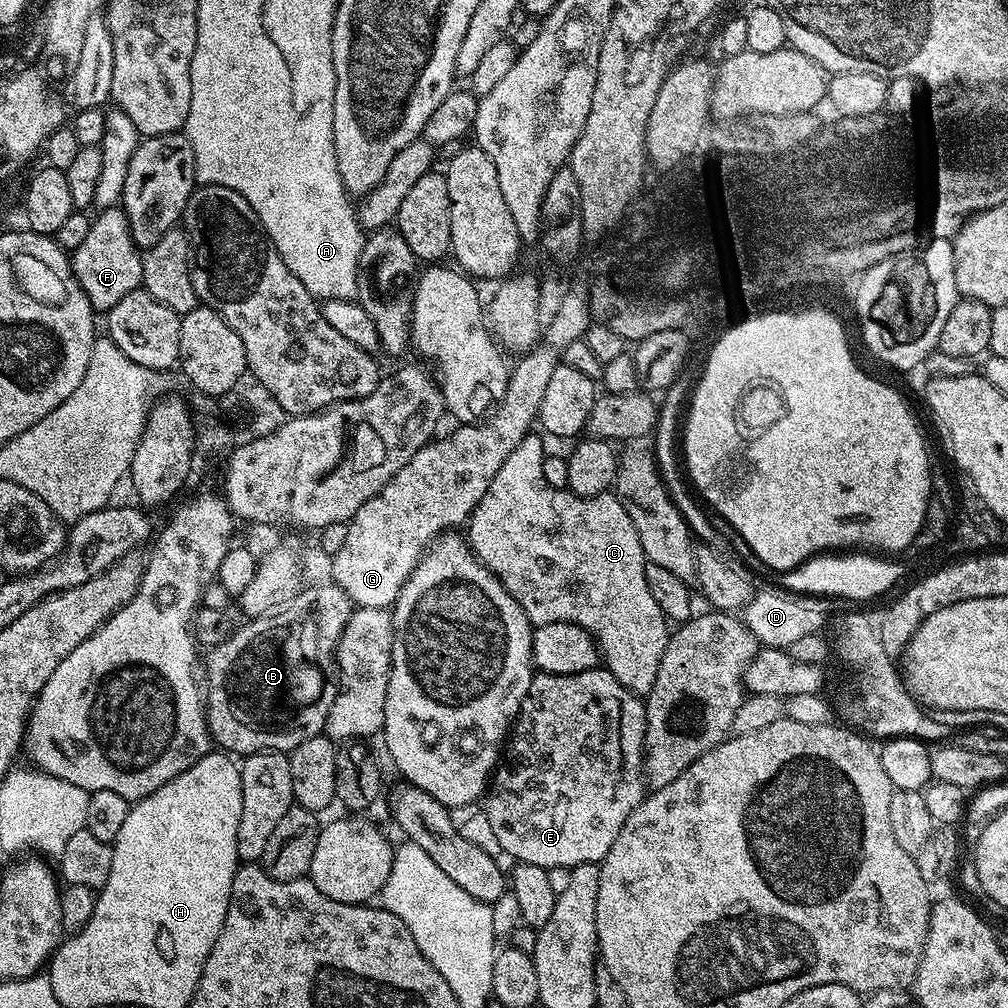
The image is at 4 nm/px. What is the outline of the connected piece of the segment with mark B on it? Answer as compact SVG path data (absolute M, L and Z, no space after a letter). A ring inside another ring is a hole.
M334 582L305 587L300 596L282 614L258 616L241 623L232 635L207 649L208 661L202 668L208 671L206 680L206 711L208 731L213 741L225 753L283 752L290 754L306 738L324 732L326 718L341 690L342 677L336 661L336 643L351 618L354 605Z

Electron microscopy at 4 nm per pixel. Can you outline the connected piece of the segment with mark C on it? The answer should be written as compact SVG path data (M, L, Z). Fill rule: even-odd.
M530 434L526 438L522 438L522 442L518 442L518 446L514 446L514 451L506 458L506 462L502 462L498 474L494 474L494 482L490 482L486 494L482 494L482 502L478 502L478 506L466 521L468 545L472 547L474 555L503 582L508 593L518 602L518 606L522 606L526 618L533 626L553 624L554 622L570 622L582 626L596 641L603 663L608 671L614 674L614 678L618 678L618 682L622 682L622 686L626 686L636 696L647 697L649 690L654 686L654 678L658 678L658 662L662 662L662 654L668 645L670 621L665 616L662 606L654 598L654 594L650 590L650 582L646 580L646 570L649 563L644 558L638 530L634 530L634 522L630 522L628 505L620 499L619 495L613 494L611 491L603 492L597 496L576 496L567 488L550 486L543 474L543 464L546 457L545 437L536 435Z

